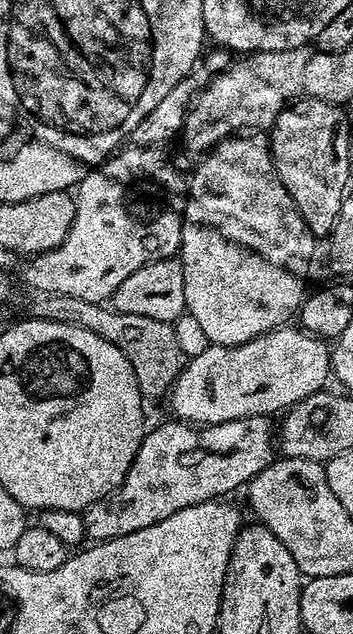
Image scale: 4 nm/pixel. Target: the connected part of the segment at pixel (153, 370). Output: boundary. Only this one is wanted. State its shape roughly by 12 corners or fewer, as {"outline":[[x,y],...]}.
{"outline":[[32,295],[33,318],[114,343],[149,402],[171,394],[186,358],[171,321],[99,301]]}

